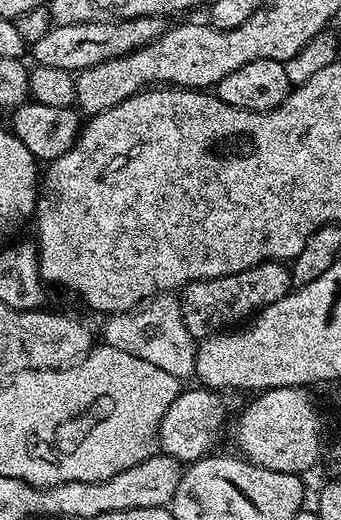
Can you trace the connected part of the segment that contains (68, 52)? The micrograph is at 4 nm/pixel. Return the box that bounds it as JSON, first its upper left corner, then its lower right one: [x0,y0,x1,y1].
[31,16,162,72]

